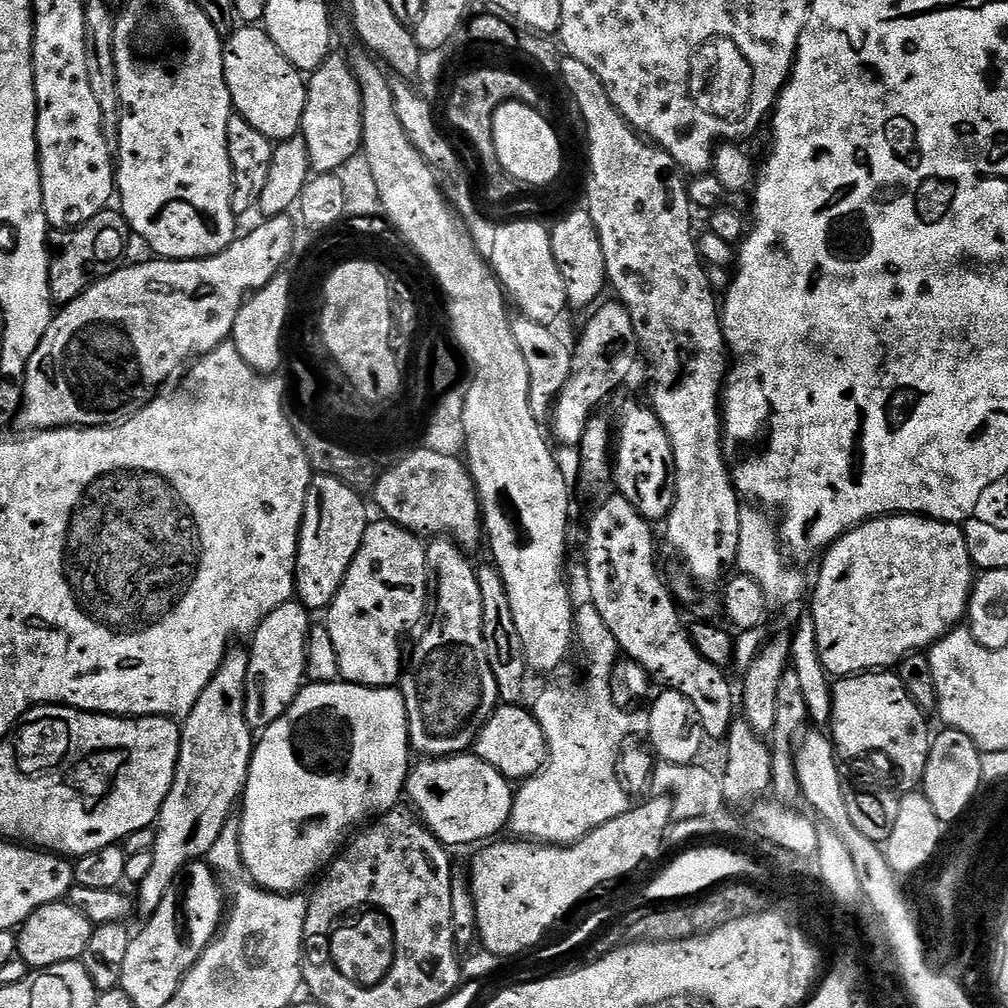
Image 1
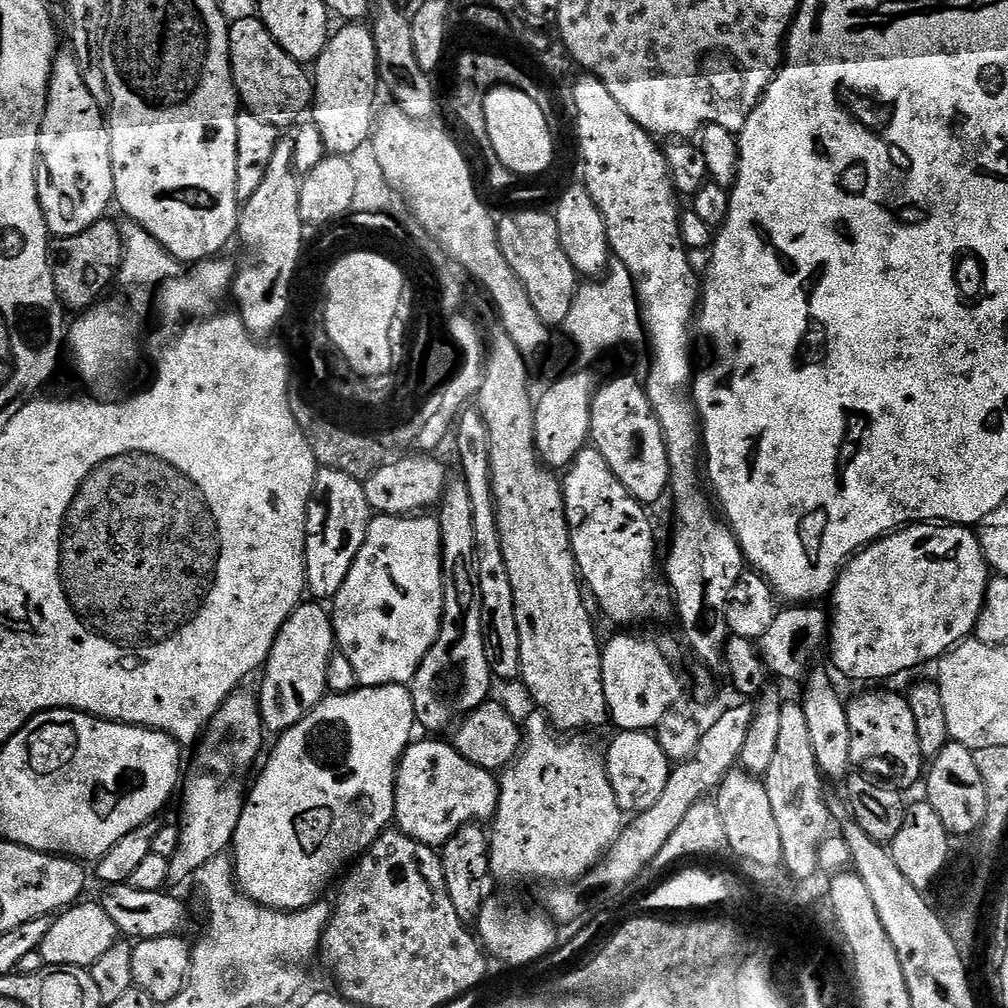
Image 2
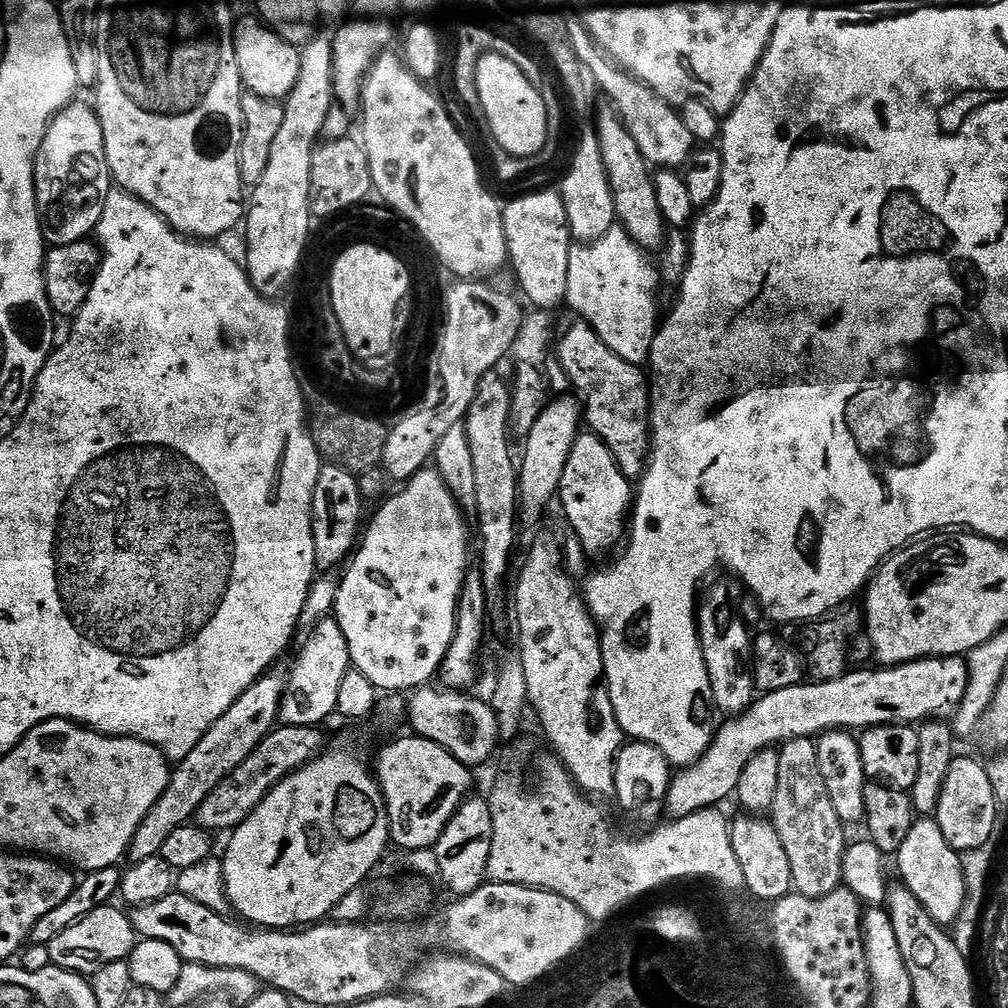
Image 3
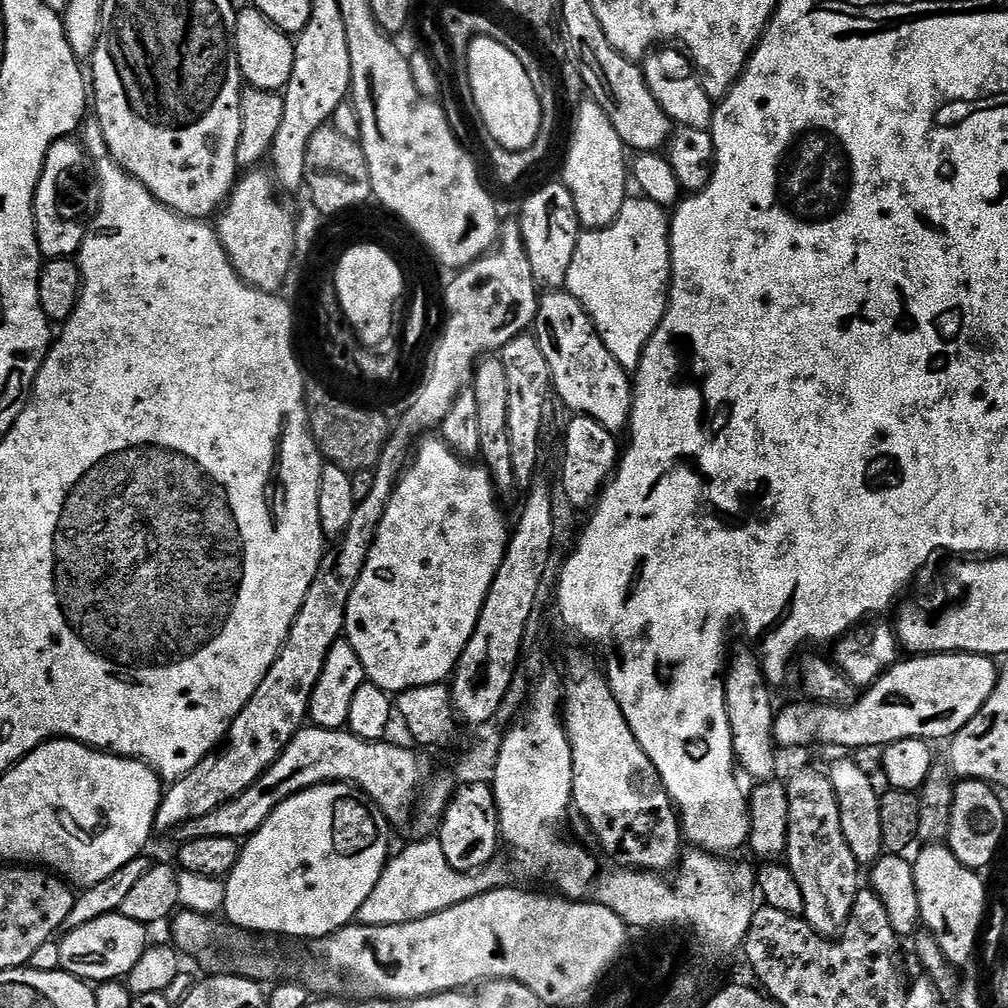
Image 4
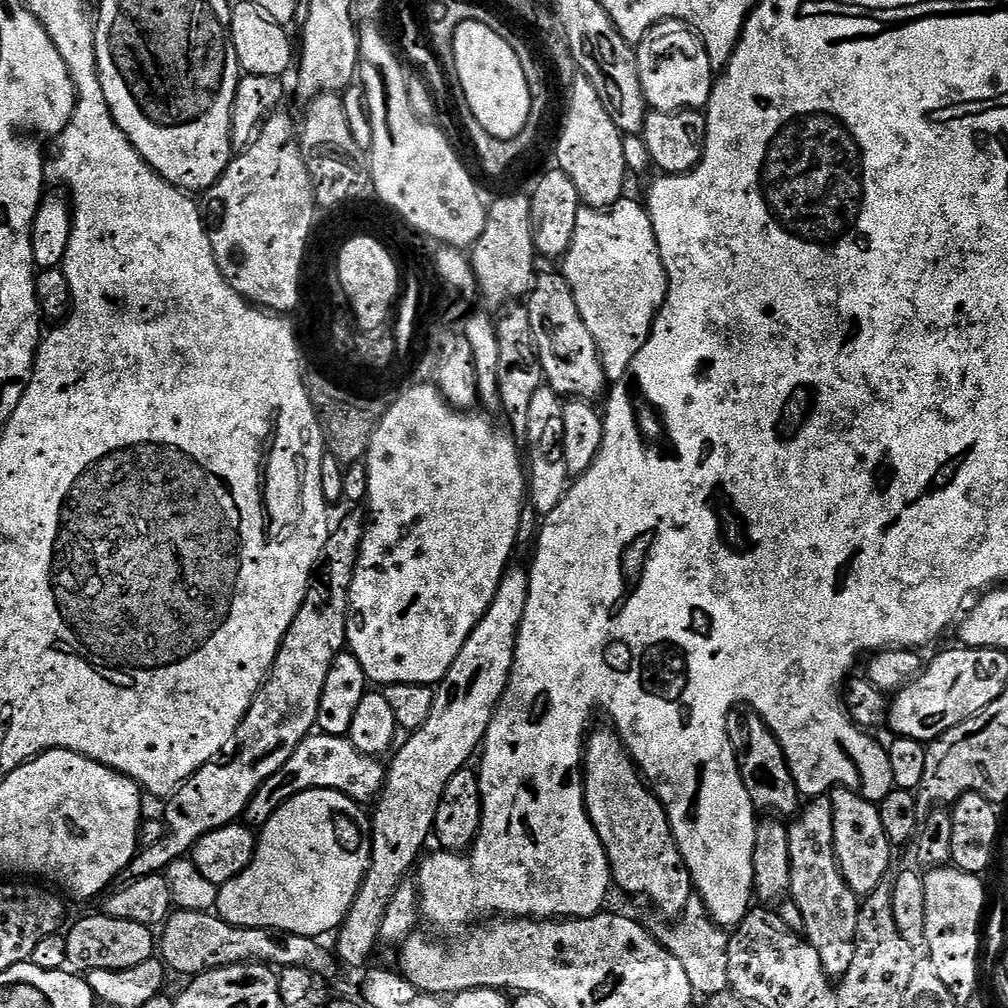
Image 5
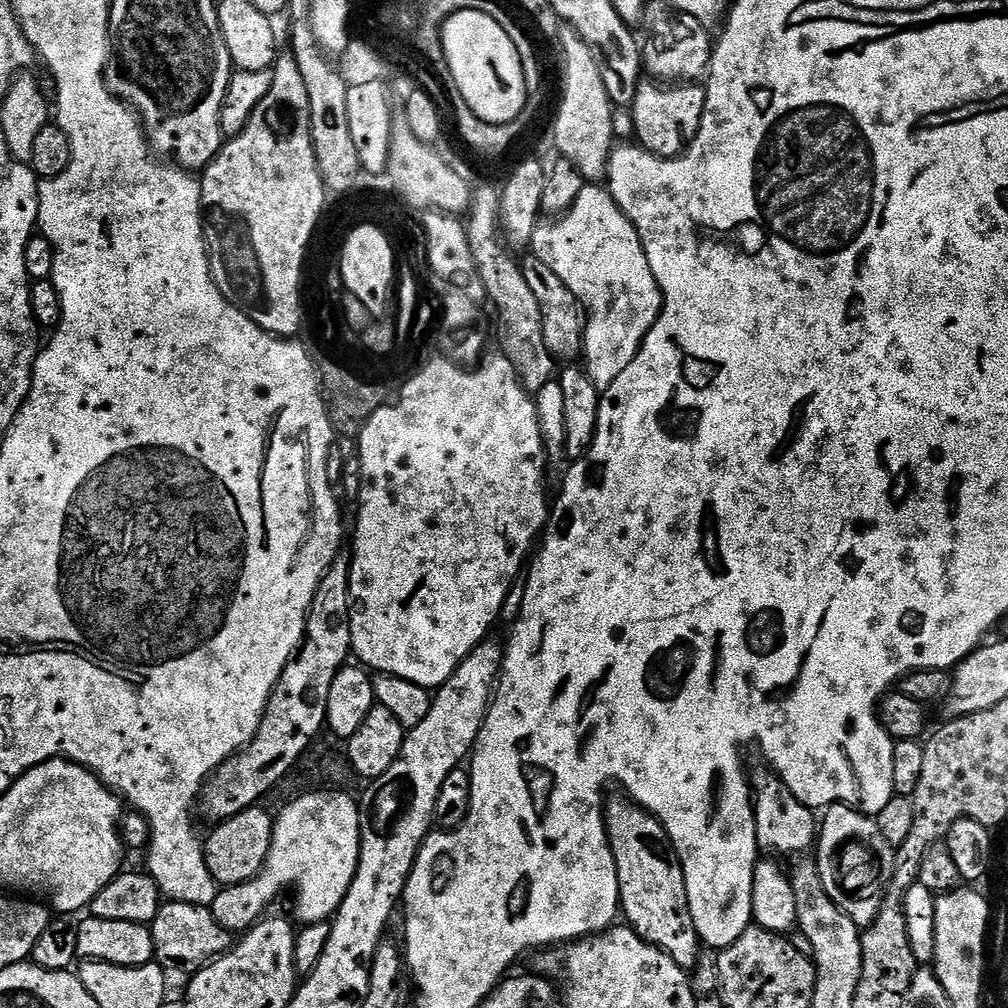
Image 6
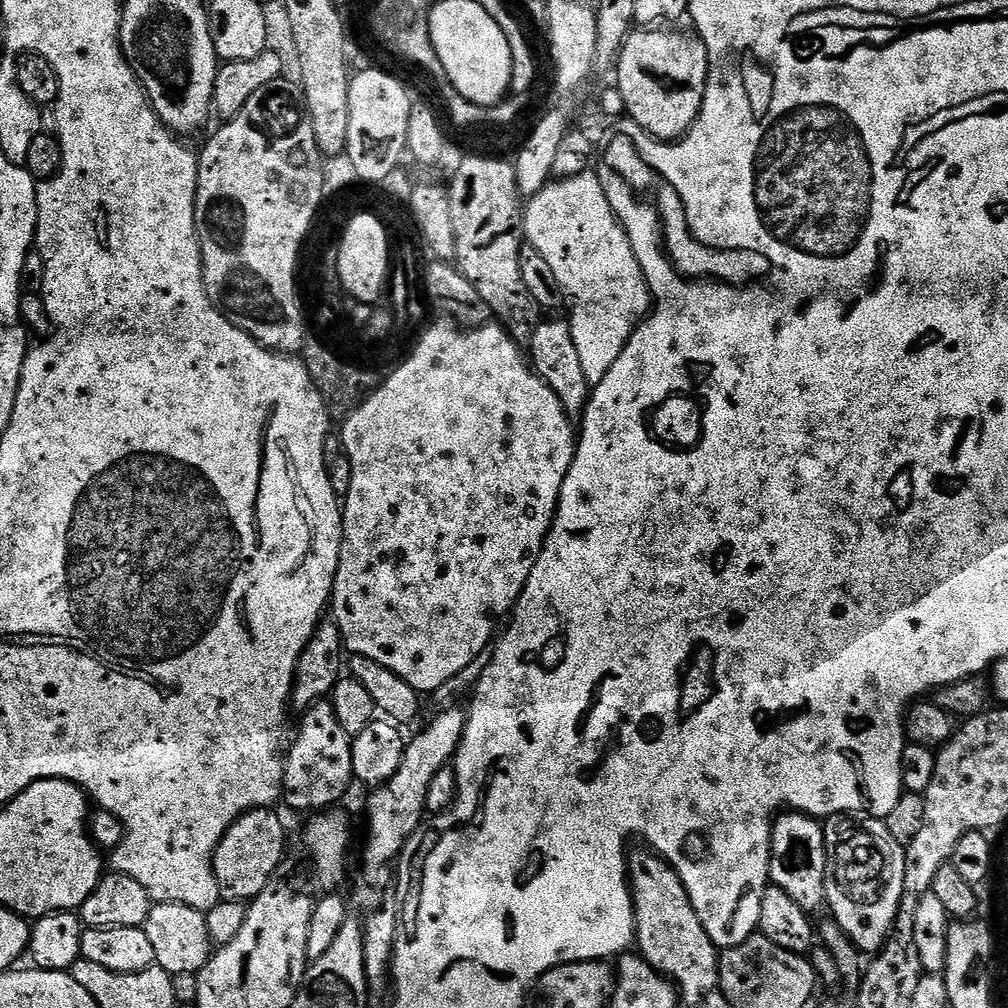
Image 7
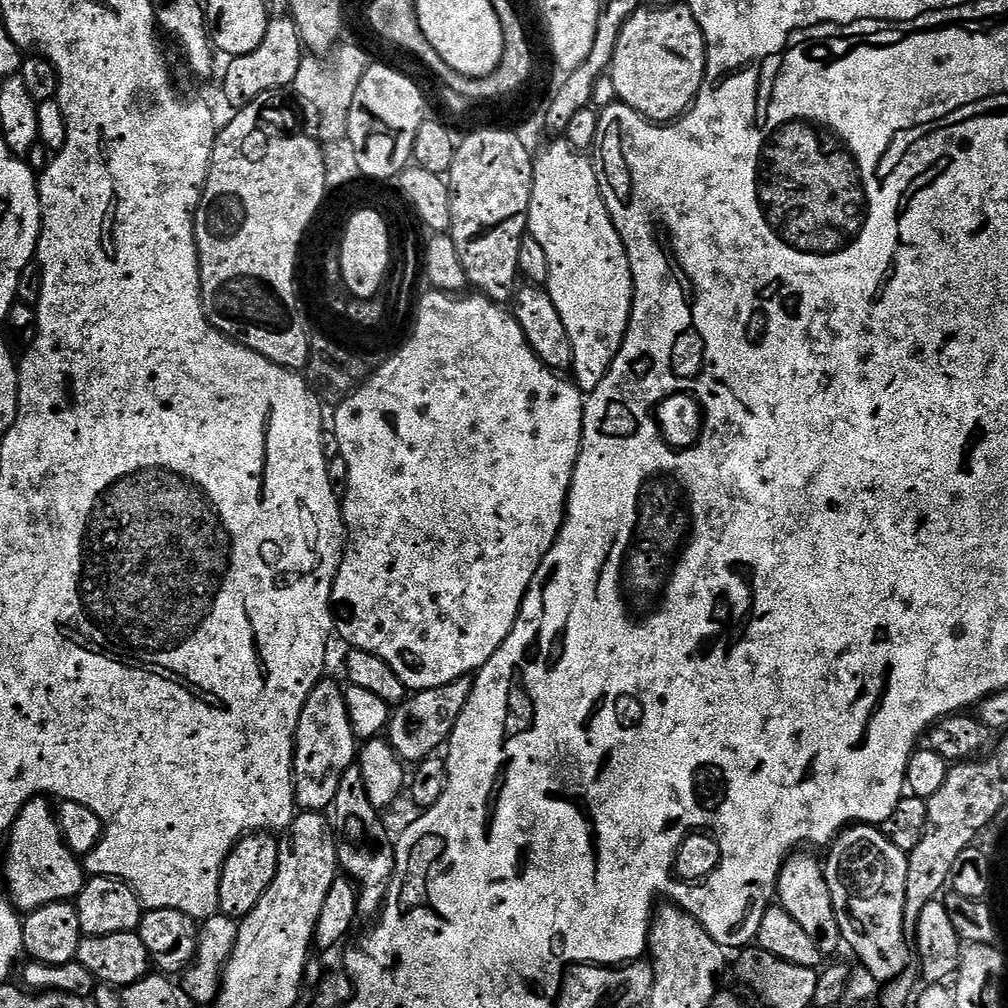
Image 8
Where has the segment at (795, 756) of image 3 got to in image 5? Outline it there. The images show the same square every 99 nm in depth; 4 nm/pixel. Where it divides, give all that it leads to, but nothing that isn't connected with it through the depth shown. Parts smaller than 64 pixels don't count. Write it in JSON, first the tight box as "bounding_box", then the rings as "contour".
{"bounding_box":[788,795,861,978],"contour":[[[827,795],[809,799],[788,824],[790,838],[790,900],[802,912],[808,943],[818,950],[818,958],[829,978],[846,974],[854,960],[856,931],[861,901],[844,881],[834,850],[834,810]]]}

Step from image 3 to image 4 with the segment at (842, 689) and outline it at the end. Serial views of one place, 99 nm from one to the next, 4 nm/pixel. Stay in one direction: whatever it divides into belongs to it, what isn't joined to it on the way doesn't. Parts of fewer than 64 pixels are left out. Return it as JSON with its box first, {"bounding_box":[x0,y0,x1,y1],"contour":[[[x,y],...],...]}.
{"bounding_box":[772,652,997,749],"contour":[[[976,652],[916,654],[881,672],[878,679],[851,702],[807,702],[793,708],[781,707],[776,714],[772,735],[781,749],[800,748],[811,740],[820,744],[837,744],[840,748],[876,749],[902,738],[944,742],[962,730],[978,710],[982,710],[996,689],[997,675],[997,661]]]}

